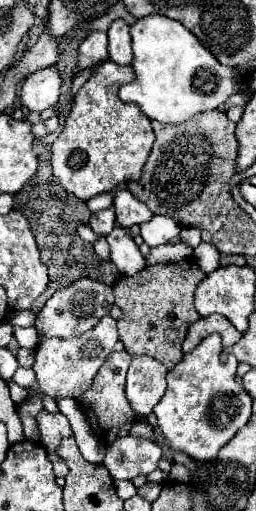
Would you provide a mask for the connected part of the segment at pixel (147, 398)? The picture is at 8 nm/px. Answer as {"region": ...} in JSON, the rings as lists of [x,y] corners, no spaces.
{"region":[[[134,356],[126,376],[126,398],[138,416],[148,416],[166,390],[166,366],[150,356]]]}

